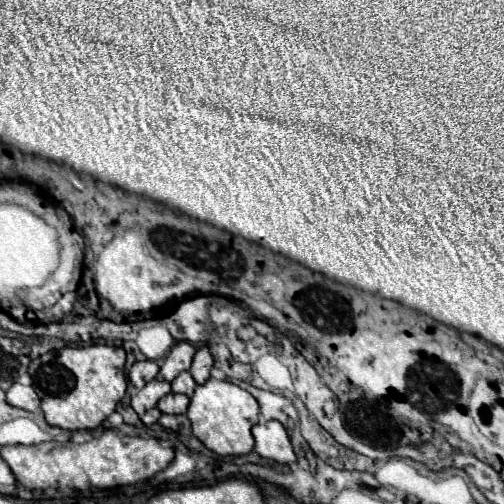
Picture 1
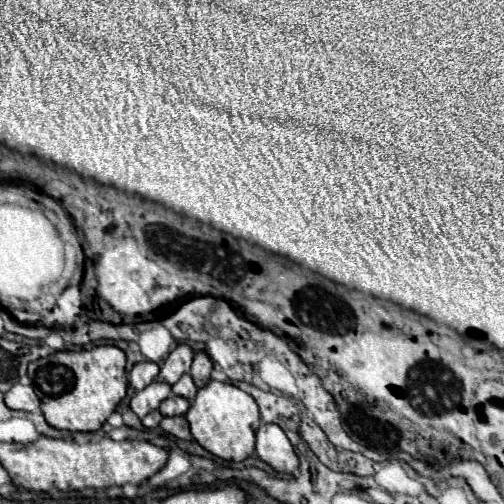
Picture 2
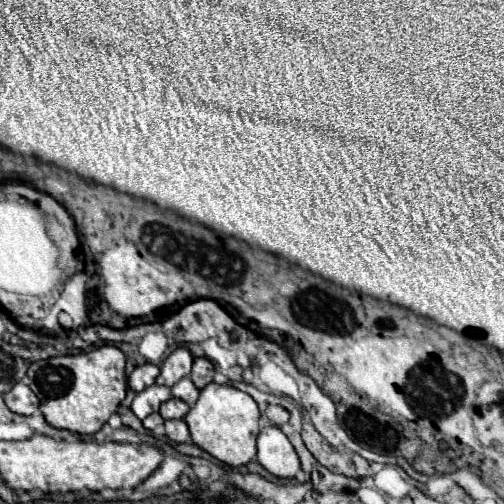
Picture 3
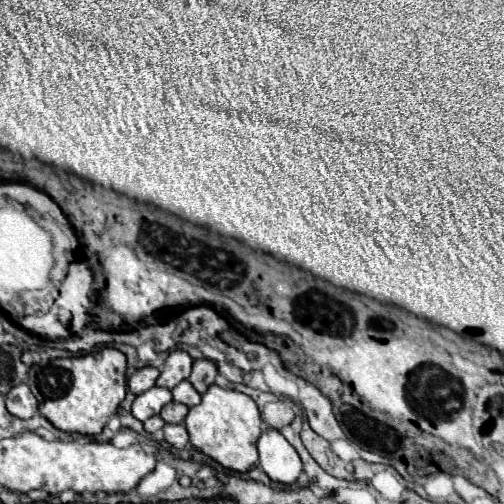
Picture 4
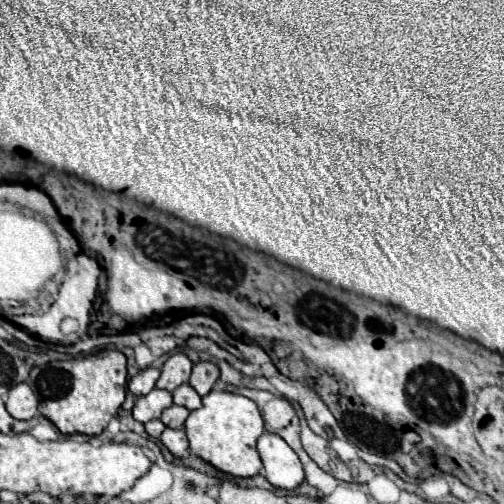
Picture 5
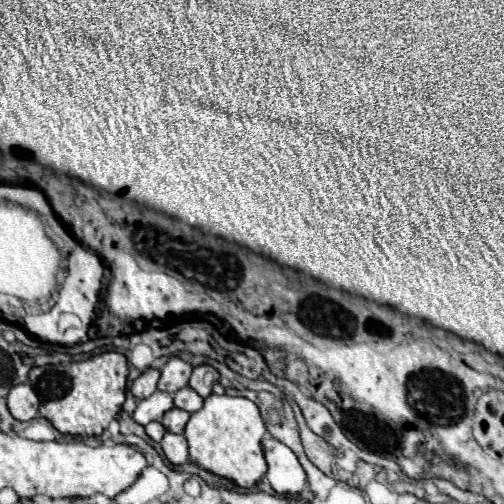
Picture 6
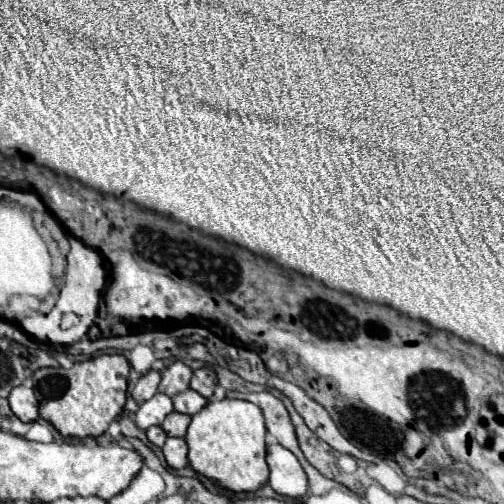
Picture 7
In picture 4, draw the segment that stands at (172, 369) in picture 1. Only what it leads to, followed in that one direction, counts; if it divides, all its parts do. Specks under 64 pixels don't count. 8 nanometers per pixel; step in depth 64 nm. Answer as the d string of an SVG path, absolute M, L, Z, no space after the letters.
M174 350L166 358L164 370L156 380L156 386L172 390L176 384L180 384L190 376L190 370L192 370L192 358L184 350Z

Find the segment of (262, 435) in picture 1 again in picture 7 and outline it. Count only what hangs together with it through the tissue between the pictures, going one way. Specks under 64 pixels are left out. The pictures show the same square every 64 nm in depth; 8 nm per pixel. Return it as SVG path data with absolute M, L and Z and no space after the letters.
M268 444L266 462L270 468L270 486L280 496L302 498L308 492L308 478L298 458L280 444Z

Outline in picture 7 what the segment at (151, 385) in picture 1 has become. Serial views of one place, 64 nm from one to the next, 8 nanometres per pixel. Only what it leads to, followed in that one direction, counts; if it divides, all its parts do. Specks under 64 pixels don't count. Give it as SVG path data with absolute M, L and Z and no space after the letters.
M158 392L148 402L140 404L138 412L134 414L134 422L136 422L138 428L148 430L150 426L160 426L170 412L174 412L172 400L168 396L164 396L164 394Z

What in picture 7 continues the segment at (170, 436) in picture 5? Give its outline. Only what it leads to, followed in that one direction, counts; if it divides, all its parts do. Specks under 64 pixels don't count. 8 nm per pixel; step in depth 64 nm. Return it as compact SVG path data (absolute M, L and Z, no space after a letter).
M166 438L166 444L162 446L164 458L170 468L180 470L188 466L188 446L184 438Z

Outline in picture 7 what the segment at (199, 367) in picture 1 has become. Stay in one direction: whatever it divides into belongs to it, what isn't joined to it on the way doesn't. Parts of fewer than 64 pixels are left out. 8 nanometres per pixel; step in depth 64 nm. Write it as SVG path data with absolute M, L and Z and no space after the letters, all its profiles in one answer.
M200 368L194 372L190 388L196 390L198 394L202 394L204 398L210 398L214 388L216 388L216 374L210 368Z

